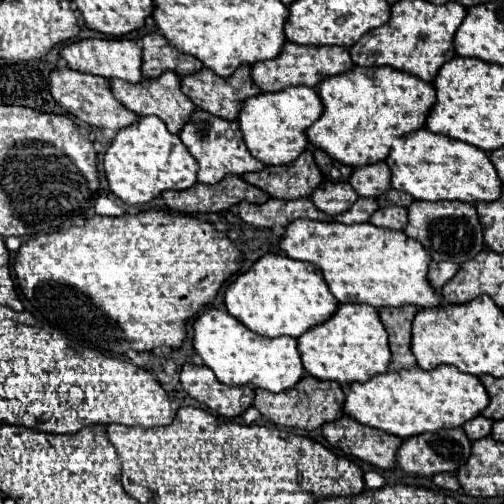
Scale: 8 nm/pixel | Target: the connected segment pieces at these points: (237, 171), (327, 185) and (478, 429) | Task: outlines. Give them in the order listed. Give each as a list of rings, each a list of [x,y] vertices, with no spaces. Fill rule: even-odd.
[[[196,109],[194,115],[186,121],[180,131],[180,141],[186,145],[190,155],[198,161],[198,183],[218,183],[224,175],[244,175],[250,171],[260,171],[264,167],[262,161],[252,157],[248,147],[242,143],[242,133],[238,131],[236,121],[228,121],[216,115],[210,115],[202,109]]]
[[[324,181],[314,189],[310,199],[320,211],[336,217],[336,215],[344,213],[358,199],[358,195],[354,195],[354,189],[348,183]]]
[[[476,415],[476,417],[470,419],[468,423],[464,423],[462,429],[464,429],[464,433],[468,435],[470,441],[476,441],[476,439],[482,439],[482,437],[486,437],[486,435],[490,433],[490,429],[492,429],[492,419],[486,419],[486,417],[482,417],[482,415]]]

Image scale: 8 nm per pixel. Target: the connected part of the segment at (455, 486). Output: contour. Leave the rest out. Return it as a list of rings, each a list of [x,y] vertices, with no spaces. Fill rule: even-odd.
[[[438,473],[432,477],[432,481],[434,481],[434,485],[438,485],[444,491],[458,491],[460,489],[460,483],[454,473]]]

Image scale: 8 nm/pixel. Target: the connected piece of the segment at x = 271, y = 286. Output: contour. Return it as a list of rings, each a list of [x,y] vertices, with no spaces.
[[[264,255],[250,271],[238,275],[224,291],[224,305],[232,317],[264,337],[300,337],[310,327],[326,321],[338,307],[316,265],[284,255]]]

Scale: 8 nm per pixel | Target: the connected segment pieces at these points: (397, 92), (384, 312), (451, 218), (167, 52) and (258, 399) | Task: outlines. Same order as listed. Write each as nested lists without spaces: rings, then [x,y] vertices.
[[[354,65],[354,69],[322,79],[316,91],[324,111],[306,131],[306,137],[310,145],[350,167],[384,161],[394,139],[424,127],[426,111],[434,103],[430,83],[394,67]]]
[[[404,305],[404,307],[382,307],[380,319],[390,335],[390,351],[392,363],[390,369],[398,371],[404,367],[416,367],[416,359],[410,351],[410,327],[418,307]]]
[[[414,201],[408,207],[408,225],[404,233],[420,241],[432,261],[452,261],[460,265],[484,249],[476,207],[462,201]]]
[[[160,33],[144,35],[142,45],[144,45],[142,47],[142,75],[144,77],[154,79],[166,69],[178,71],[178,75],[182,75],[184,65],[186,65],[186,75],[202,69],[202,63],[198,59],[168,45],[168,41]]]
[[[336,381],[320,383],[316,387],[316,393],[314,391],[302,391],[298,387],[282,391],[282,393],[270,393],[266,389],[256,389],[254,391],[254,407],[264,417],[268,417],[272,423],[284,425],[284,427],[308,429],[308,431],[320,427],[322,423],[338,419],[338,415],[342,415],[342,403],[344,403],[344,391],[342,391],[342,387]]]

